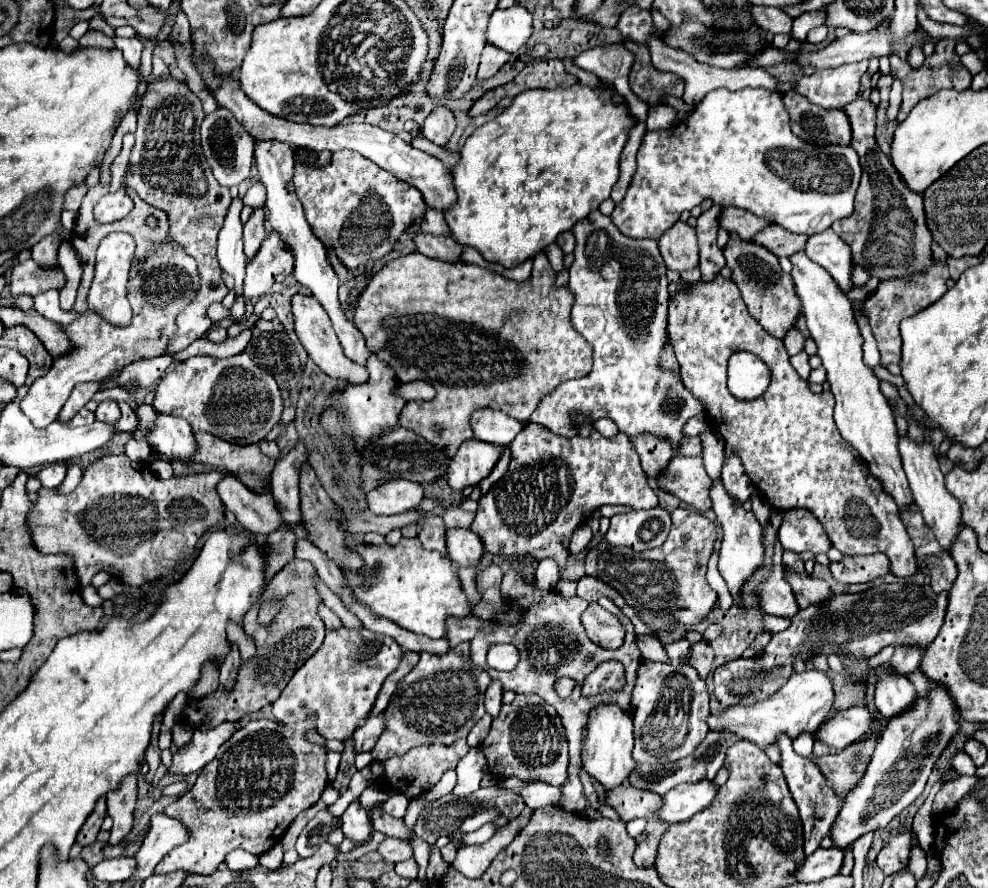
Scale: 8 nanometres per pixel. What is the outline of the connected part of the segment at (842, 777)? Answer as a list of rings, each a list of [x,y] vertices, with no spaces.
[[[874,732],[868,738],[864,738],[862,742],[858,742],[858,744],[854,742],[850,746],[846,746],[838,754],[828,754],[828,756],[816,758],[820,772],[826,776],[832,790],[840,798],[846,798],[848,792],[852,792],[858,786],[858,782],[862,780],[862,776],[870,764],[870,758],[874,754],[876,740],[878,740],[878,734]]]

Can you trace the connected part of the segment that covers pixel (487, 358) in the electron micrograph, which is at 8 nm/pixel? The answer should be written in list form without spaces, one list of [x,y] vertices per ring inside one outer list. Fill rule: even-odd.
[[[414,252],[414,254],[408,254],[408,256],[400,256],[396,260],[390,260],[374,278],[372,282],[366,286],[366,290],[362,292],[360,300],[358,300],[358,308],[356,308],[356,316],[354,316],[354,324],[356,328],[364,334],[366,338],[366,346],[370,352],[378,352],[380,360],[384,360],[386,364],[390,364],[396,374],[398,374],[398,380],[402,382],[414,382],[414,380],[424,380],[428,384],[432,384],[436,388],[436,398],[432,402],[408,402],[404,408],[402,408],[402,414],[400,414],[400,426],[408,428],[408,430],[416,430],[420,432],[420,436],[424,436],[426,440],[432,440],[432,444],[448,444],[448,452],[454,452],[458,450],[460,442],[472,438],[472,428],[468,424],[470,420],[470,414],[476,410],[476,408],[484,408],[484,406],[490,406],[490,408],[496,408],[496,410],[502,410],[502,412],[508,412],[512,416],[516,416],[518,420],[528,420],[530,414],[536,410],[536,406],[542,402],[542,398],[552,392],[556,386],[560,386],[562,382],[566,380],[572,380],[572,378],[582,378],[590,372],[592,368],[592,360],[590,360],[590,348],[588,344],[584,342],[584,338],[580,338],[572,324],[570,324],[570,310],[572,310],[572,292],[568,288],[556,288],[550,284],[550,272],[552,266],[546,258],[544,252],[536,254],[534,256],[534,270],[532,270],[532,276],[524,282],[516,282],[516,280],[510,280],[510,278],[504,278],[500,276],[498,272],[490,270],[490,268],[480,268],[480,266],[474,266],[474,264],[448,264],[448,262],[442,262],[442,260],[434,260],[434,258],[428,258],[420,252]]]

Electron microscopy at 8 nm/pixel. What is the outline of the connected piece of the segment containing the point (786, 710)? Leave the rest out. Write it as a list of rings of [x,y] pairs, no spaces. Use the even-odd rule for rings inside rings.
[[[804,670],[800,674],[792,674],[788,682],[768,700],[754,706],[730,706],[722,716],[710,716],[708,726],[710,730],[734,732],[738,738],[746,738],[764,750],[766,746],[774,744],[780,734],[796,738],[800,732],[814,732],[832,710],[834,698],[834,684],[826,672]]]

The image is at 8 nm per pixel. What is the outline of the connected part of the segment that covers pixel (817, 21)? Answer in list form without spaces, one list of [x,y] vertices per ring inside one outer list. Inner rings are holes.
[[[826,6],[818,11],[804,13],[794,19],[791,37],[797,40],[806,40],[808,32],[814,28],[824,25],[826,19]]]

